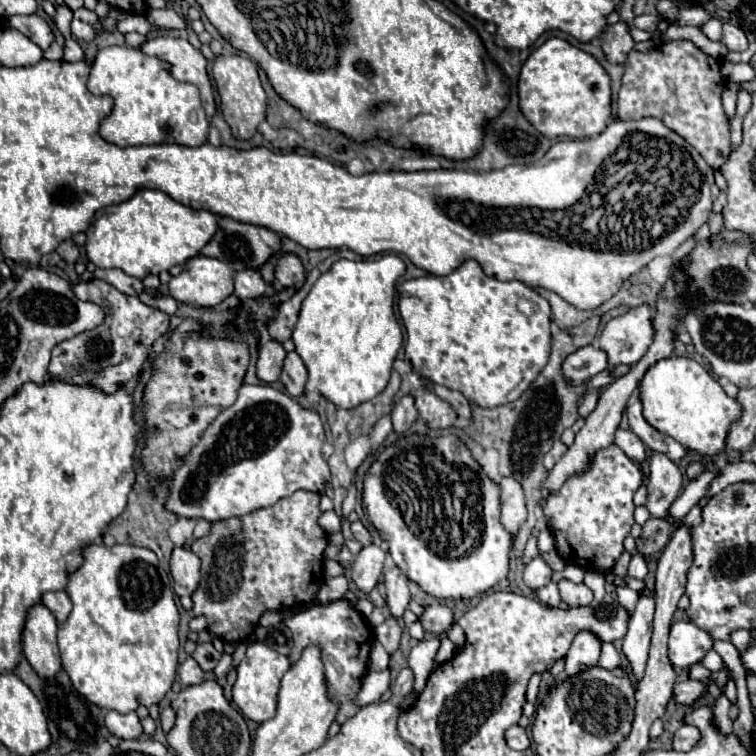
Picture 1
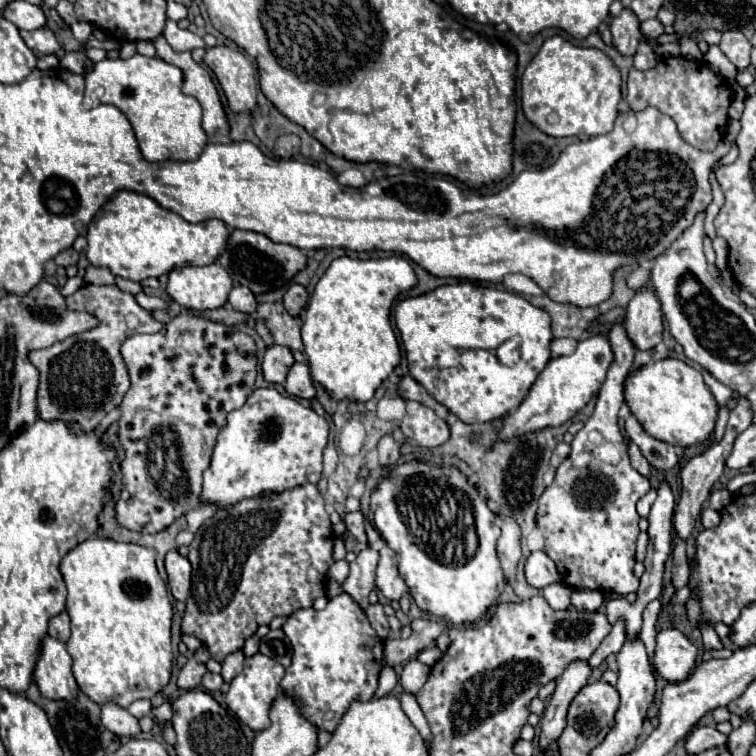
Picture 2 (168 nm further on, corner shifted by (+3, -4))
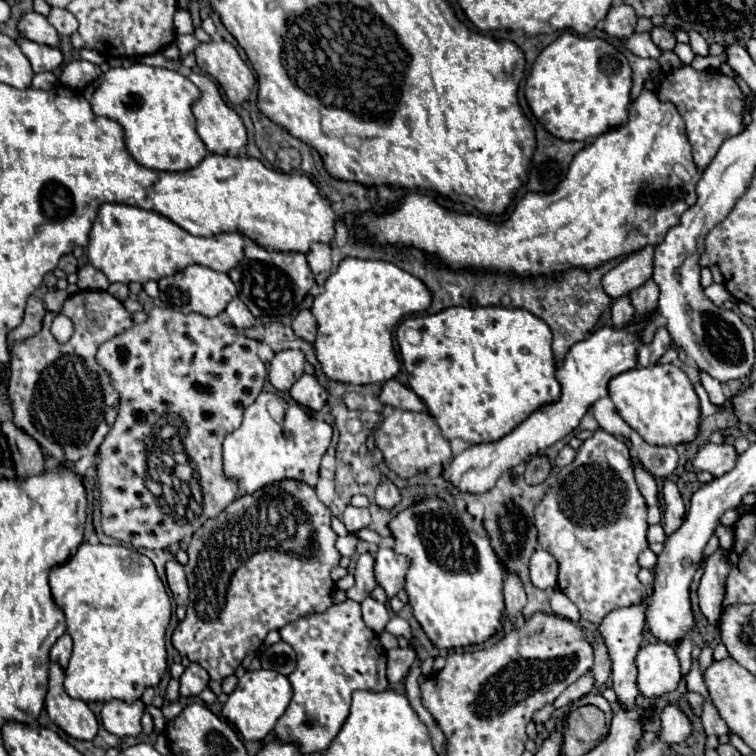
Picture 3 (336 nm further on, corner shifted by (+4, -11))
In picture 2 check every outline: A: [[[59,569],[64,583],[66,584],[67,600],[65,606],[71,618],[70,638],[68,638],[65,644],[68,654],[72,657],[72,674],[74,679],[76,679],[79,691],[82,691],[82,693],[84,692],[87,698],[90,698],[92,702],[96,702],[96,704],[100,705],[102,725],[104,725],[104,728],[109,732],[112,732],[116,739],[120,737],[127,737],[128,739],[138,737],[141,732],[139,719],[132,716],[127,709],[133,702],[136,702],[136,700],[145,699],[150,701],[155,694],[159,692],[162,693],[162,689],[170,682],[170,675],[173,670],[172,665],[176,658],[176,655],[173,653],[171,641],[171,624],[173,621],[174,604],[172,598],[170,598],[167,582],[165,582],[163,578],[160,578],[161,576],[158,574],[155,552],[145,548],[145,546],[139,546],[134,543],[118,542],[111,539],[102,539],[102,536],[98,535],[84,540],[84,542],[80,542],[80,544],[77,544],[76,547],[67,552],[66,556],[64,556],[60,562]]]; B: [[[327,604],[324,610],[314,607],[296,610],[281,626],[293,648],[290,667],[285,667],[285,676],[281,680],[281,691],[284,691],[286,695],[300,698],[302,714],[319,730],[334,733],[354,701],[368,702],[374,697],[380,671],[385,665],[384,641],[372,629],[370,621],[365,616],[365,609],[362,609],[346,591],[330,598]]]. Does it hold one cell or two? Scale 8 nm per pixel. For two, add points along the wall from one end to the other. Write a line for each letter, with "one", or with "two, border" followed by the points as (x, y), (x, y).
A: two, border (100, 706), (104, 703), (113, 702), (126, 709)
B: one

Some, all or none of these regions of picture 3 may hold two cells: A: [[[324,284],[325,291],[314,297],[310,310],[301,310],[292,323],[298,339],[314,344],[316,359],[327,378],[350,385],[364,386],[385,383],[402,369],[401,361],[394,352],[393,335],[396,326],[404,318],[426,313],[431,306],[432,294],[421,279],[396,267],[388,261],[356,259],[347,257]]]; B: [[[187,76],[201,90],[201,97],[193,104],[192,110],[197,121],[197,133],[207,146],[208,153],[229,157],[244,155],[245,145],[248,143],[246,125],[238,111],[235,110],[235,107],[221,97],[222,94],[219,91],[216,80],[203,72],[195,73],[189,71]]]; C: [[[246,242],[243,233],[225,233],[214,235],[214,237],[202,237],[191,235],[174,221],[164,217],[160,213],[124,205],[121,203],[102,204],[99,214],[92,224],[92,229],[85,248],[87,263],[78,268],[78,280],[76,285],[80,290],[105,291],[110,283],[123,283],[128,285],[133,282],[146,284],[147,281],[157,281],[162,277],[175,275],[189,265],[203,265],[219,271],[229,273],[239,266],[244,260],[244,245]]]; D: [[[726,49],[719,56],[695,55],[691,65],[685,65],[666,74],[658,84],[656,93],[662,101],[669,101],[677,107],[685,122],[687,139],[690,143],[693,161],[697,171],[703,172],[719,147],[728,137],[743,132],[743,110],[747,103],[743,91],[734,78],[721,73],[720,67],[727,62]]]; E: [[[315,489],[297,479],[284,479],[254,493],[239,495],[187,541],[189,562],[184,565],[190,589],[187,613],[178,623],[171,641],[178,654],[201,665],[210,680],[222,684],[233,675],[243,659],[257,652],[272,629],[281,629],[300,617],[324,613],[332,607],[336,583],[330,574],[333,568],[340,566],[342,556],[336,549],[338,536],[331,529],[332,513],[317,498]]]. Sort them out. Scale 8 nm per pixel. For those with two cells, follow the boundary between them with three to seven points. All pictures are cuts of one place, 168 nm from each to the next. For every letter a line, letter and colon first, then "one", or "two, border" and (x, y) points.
A: two, border (310, 310), (317, 324), (314, 344)
B: one
C: two, border (87, 262), (98, 268), (106, 276), (109, 283)
D: two, border (689, 65), (696, 70), (719, 70)
E: one

